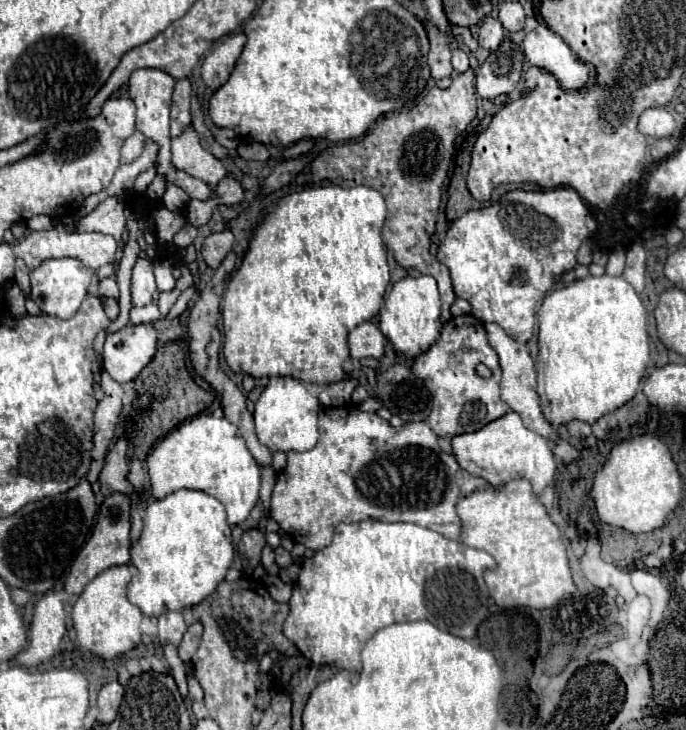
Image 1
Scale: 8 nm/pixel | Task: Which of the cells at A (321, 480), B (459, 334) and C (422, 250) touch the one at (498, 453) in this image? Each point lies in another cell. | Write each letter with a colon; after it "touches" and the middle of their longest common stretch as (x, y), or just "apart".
A: touches (467, 470)
B: touches (481, 427)
C: apart

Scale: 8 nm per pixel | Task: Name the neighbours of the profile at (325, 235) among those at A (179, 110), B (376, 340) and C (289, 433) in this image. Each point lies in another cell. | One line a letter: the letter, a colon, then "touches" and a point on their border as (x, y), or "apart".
A: apart
B: touches (349, 333)
C: touches (289, 376)

